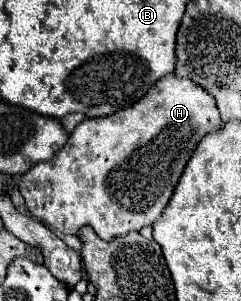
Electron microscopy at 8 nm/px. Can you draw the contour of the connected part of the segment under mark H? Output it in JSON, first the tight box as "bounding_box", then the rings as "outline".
{"bounding_box":[19,74,221,240],"outline":[[[167,74],[165,80],[159,80],[133,106],[111,116],[85,118],[71,132],[67,144],[55,154],[55,160],[35,164],[31,172],[21,176],[19,190],[29,212],[51,230],[73,234],[83,226],[91,226],[103,240],[111,240],[119,234],[139,232],[143,226],[151,226],[155,220],[159,220],[195,144],[205,134],[219,128],[219,124],[221,118],[213,96],[191,80]]]}

